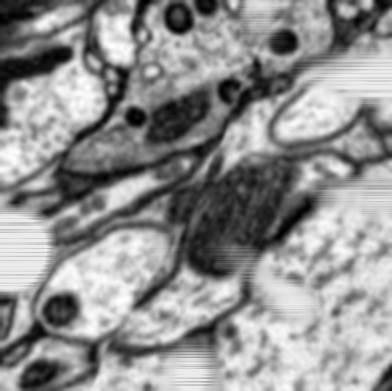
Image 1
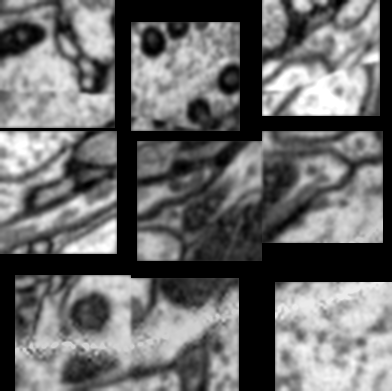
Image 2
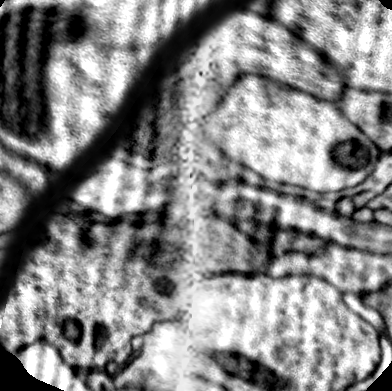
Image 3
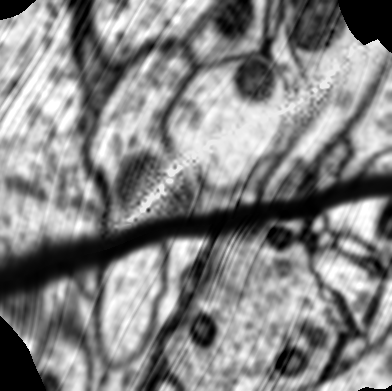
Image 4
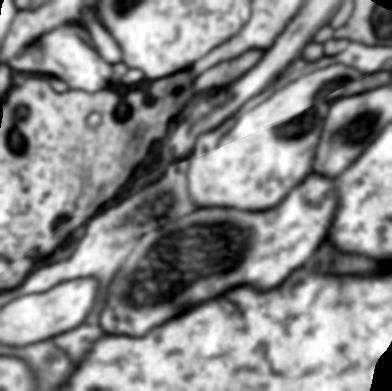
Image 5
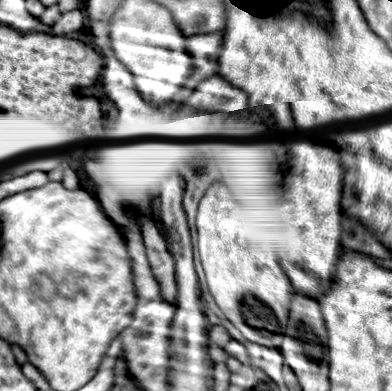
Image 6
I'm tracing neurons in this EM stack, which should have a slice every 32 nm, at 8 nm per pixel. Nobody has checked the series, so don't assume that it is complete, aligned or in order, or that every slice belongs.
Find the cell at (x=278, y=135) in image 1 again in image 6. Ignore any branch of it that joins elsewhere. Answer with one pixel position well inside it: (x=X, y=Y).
(x=143, y=33)

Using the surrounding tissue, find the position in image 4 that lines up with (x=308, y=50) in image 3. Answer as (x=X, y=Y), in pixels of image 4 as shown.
(x=148, y=52)

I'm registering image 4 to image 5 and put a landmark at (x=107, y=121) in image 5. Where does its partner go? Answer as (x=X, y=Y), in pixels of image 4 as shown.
(x=274, y=254)

